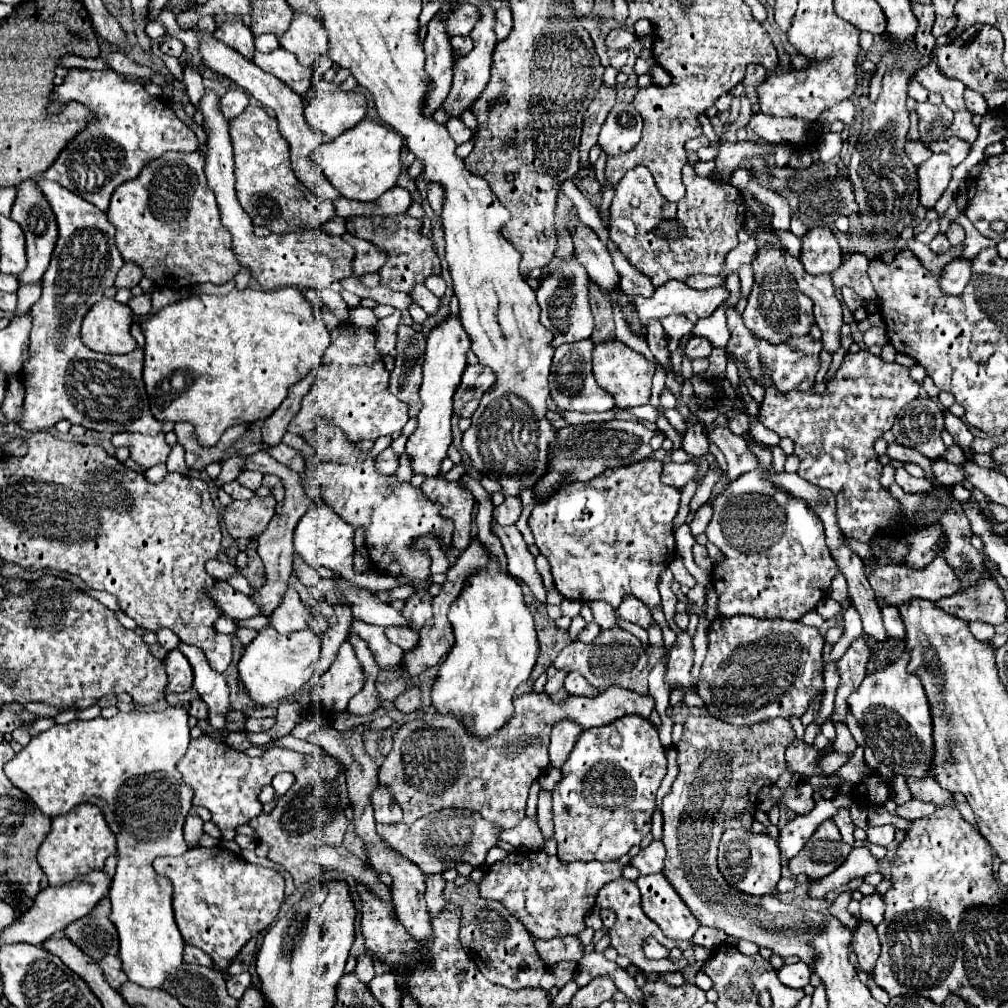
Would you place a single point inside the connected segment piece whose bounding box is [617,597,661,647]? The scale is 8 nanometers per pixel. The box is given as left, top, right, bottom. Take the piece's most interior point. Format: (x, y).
(630, 610)

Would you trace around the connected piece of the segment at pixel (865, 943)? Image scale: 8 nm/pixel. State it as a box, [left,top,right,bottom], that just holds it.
[851,917,879,975]

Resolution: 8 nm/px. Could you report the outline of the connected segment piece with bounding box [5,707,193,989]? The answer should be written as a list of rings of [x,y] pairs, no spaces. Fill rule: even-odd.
[[[169,707],[165,711],[117,713],[111,719],[95,717],[91,721],[53,725],[49,731],[33,737],[31,743],[5,765],[7,779],[17,789],[27,793],[39,811],[51,819],[69,813],[79,803],[91,803],[103,811],[109,829],[117,837],[117,873],[109,889],[109,919],[119,933],[119,957],[129,981],[143,985],[145,989],[161,987],[169,973],[183,963],[185,941],[173,917],[173,885],[167,877],[155,873],[153,861],[161,855],[181,855],[189,849],[183,839],[183,823],[191,809],[193,789],[177,771],[177,763],[189,745],[187,717],[189,715],[185,709]]]

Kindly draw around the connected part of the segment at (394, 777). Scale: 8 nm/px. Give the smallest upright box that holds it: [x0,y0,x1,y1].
[379,687,655,829]

